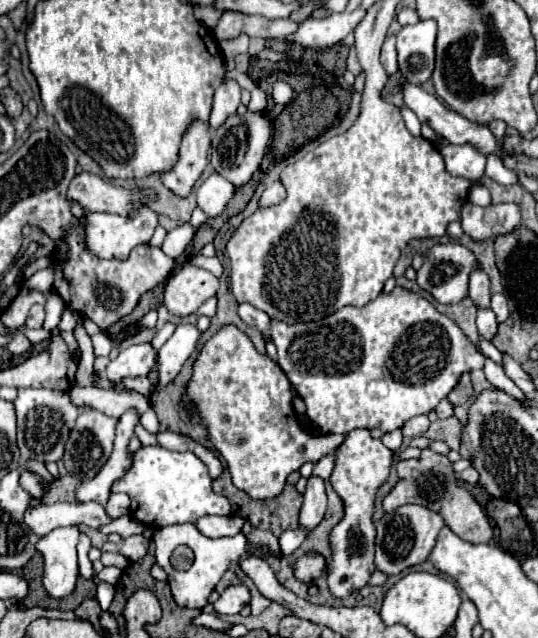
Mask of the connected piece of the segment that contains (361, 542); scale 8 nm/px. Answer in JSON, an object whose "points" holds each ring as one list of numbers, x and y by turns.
{"points":[[359,428,349,432,347,440,333,452,337,462,331,474,331,486,345,502,345,518,333,528,329,540,333,548,333,562,329,568,327,586,333,598,347,598,349,594,361,590,371,574,375,572,373,556,375,556,375,522,371,520,373,514,373,498,377,488,387,480,393,452,383,446,381,440,371,438,369,430]]}

